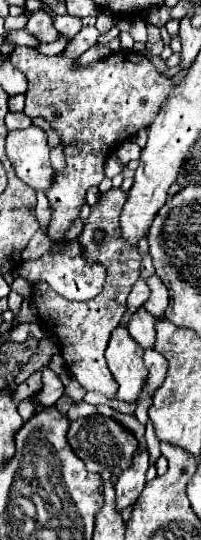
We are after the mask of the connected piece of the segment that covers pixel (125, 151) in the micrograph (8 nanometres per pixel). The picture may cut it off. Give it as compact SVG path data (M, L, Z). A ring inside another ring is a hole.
M127 141L127 143L123 143L123 145L117 149L117 155L119 155L119 161L121 161L123 165L127 165L131 159L139 159L141 147L139 147L137 143L133 143L133 141Z

